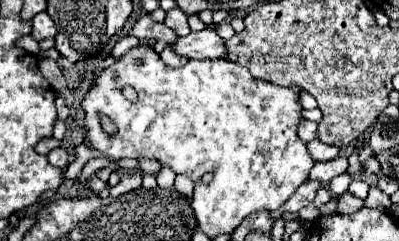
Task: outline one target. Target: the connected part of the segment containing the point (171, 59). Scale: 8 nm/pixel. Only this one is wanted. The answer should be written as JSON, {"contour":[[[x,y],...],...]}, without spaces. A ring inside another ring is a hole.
{"contour":[[[169,45],[161,52],[160,54],[161,59],[164,61],[165,64],[171,67],[181,67],[185,65],[188,61],[186,57],[177,55]]]}

